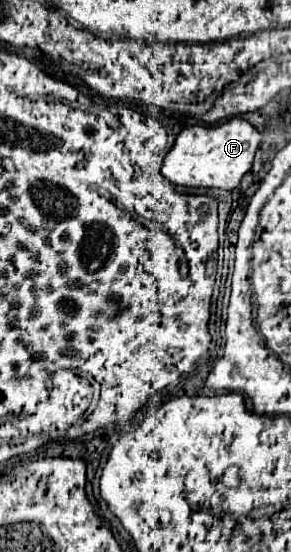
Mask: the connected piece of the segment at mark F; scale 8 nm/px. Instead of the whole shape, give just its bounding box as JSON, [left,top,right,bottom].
[162,118,260,190]

